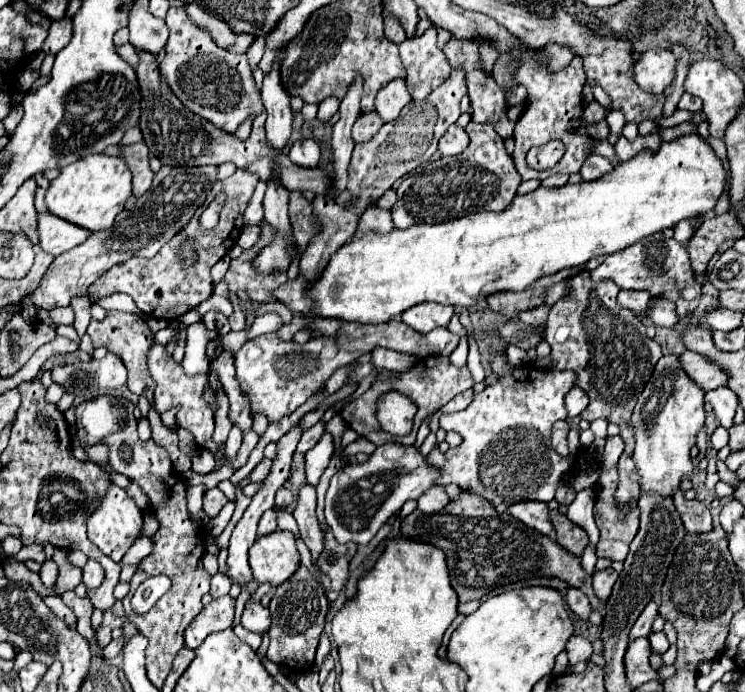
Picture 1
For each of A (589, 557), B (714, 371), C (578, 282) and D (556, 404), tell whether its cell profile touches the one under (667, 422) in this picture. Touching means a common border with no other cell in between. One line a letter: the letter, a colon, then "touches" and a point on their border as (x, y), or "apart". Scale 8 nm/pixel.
A: apart
B: touches (688, 376)
C: touches (633, 427)
D: apart

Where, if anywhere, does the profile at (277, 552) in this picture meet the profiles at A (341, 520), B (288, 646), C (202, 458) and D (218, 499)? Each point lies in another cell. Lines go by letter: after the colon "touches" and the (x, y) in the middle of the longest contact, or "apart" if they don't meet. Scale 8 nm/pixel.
A: apart
B: touches (288, 578)
C: apart
D: apart

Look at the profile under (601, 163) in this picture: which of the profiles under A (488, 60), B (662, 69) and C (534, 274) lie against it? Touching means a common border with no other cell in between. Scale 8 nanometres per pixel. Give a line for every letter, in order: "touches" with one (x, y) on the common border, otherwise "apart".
A: apart
B: apart
C: touches (599, 176)

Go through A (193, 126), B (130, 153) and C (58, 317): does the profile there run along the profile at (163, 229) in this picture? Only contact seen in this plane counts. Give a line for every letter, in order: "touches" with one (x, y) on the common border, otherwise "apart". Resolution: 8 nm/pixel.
A: touches (189, 166)
B: touches (149, 187)
C: touches (59, 306)

